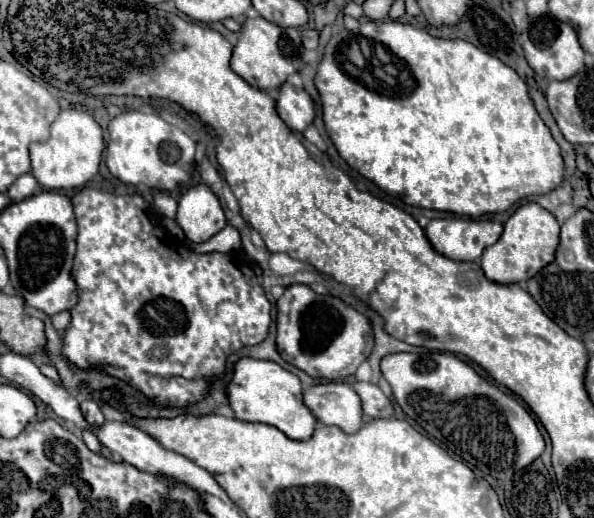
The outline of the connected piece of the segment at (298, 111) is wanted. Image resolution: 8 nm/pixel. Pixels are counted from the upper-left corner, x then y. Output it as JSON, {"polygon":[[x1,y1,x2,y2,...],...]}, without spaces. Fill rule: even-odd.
{"polygon":[[284,83,280,87,276,111,290,129,300,131,300,133,308,129,316,117,316,107,314,107,312,97,304,89,292,87,290,83]]}

